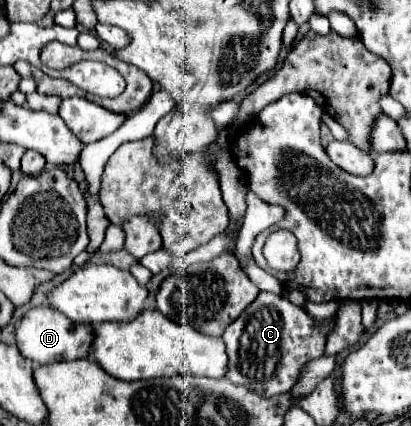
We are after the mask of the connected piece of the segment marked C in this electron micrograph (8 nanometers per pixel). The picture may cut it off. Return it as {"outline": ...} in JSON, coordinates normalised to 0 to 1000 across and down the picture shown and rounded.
{"outline":[[[630,685],[601,728],[591,728],[591,737],[562,756],[543,784],[557,836],[547,887],[645,934],[703,920],[727,883],[732,859],[762,840],[786,836],[791,789],[810,761],[786,775],[776,775],[766,761],[771,756],[752,746],[732,718],[708,714],[693,695]]]}

